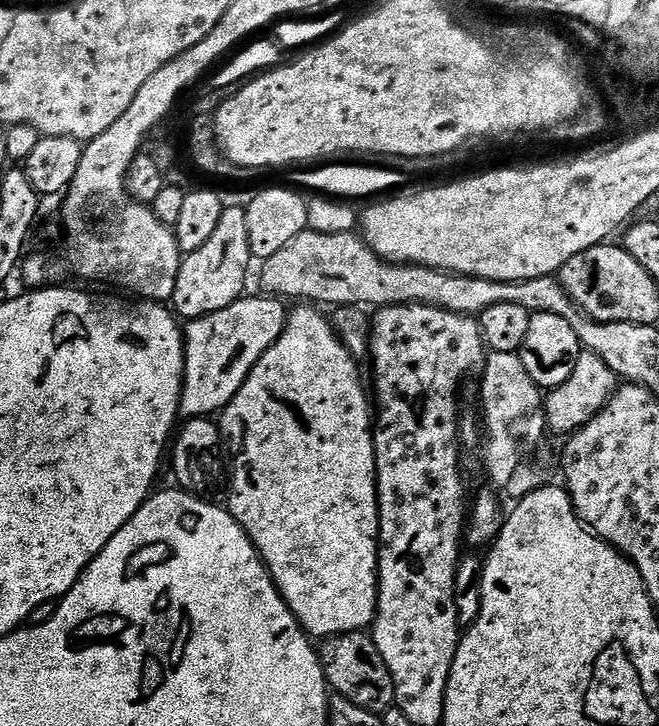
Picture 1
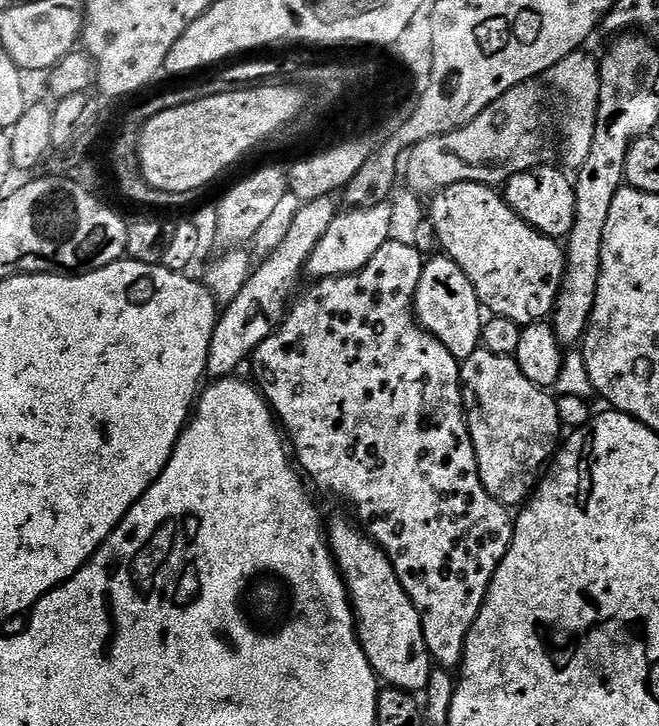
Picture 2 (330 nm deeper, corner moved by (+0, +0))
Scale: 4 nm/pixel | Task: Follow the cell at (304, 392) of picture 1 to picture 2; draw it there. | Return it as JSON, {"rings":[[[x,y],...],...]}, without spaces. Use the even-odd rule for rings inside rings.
{"rings":[[[349,520],[329,523],[326,535],[336,567],[340,569],[340,577],[348,587],[352,610],[356,613],[356,634],[360,638],[362,650],[385,685],[420,694],[431,682],[434,669],[434,661],[428,653],[422,630],[420,612],[414,602],[410,602],[390,558],[363,527]]]}

